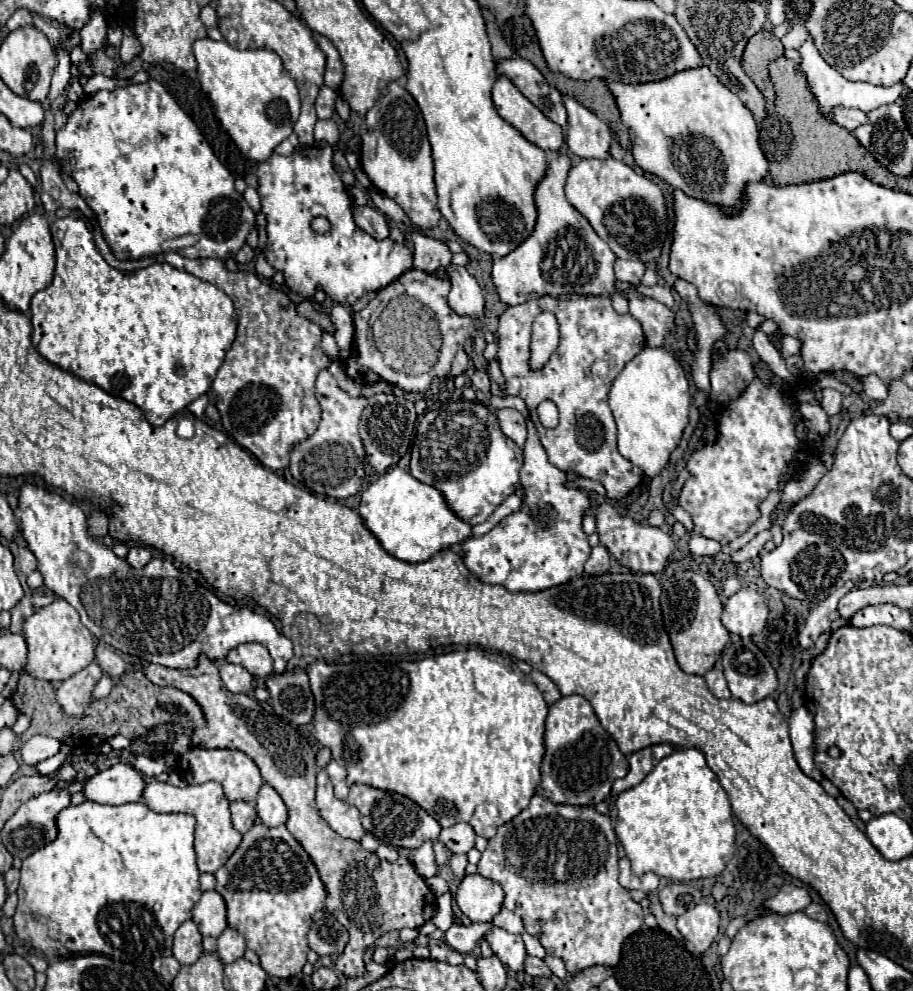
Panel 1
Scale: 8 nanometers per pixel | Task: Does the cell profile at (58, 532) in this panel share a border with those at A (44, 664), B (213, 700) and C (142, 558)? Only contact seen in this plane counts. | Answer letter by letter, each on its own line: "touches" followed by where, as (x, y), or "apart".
A: touches (79, 617)
B: touches (183, 668)
C: touches (138, 568)

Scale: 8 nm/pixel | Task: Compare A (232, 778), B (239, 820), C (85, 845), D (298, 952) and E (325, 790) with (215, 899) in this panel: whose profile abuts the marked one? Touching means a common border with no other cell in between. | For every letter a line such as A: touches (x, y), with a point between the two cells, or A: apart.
A: apart
B: apart
C: touches (194, 905)
D: touches (224, 904)
E: apart

